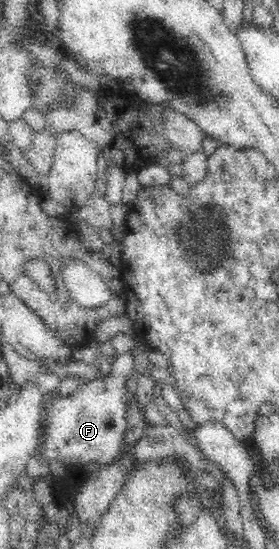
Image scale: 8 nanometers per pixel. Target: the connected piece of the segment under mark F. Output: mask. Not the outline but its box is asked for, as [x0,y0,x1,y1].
[38,352,134,467]

